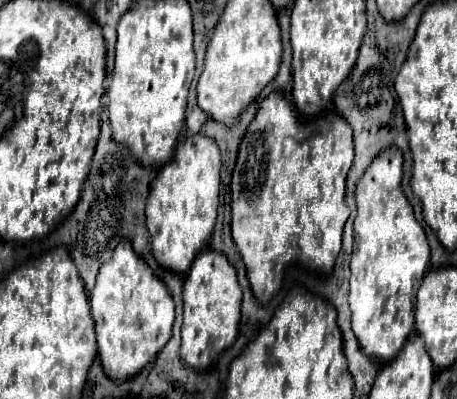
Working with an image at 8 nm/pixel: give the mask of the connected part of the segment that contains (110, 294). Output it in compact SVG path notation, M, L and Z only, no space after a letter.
M120 241L112 259L102 263L90 307L96 321L98 359L104 373L116 383L134 379L172 337L174 301L166 285L134 253L130 241Z

